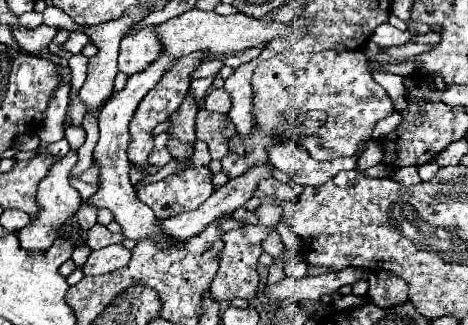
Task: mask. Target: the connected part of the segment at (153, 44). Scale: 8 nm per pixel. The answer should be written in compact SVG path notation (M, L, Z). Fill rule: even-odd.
M145 26L141 30L135 30L121 40L119 50L119 70L125 74L141 72L153 62L161 52L161 40L157 36L159 26Z

